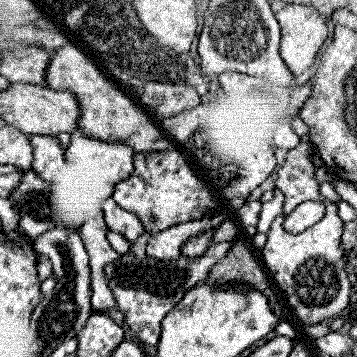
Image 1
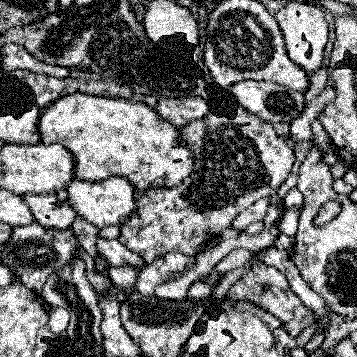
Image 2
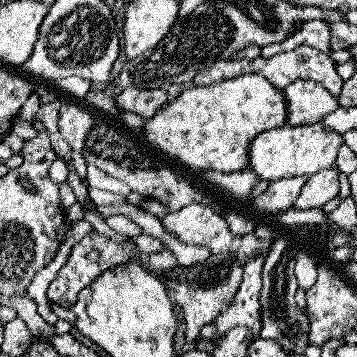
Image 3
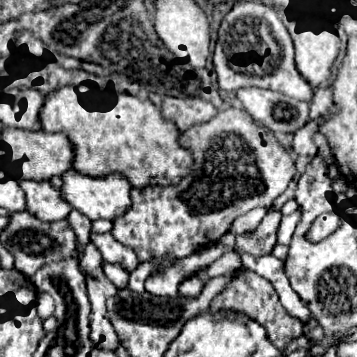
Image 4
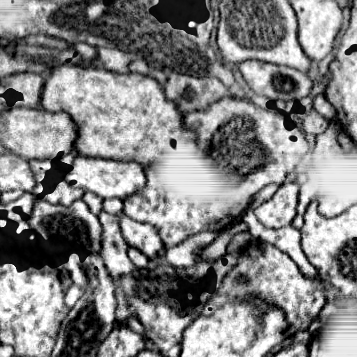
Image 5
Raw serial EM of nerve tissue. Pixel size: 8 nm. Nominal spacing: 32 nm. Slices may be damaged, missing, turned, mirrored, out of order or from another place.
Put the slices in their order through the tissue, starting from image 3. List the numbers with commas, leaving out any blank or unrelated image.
3, 2, 4, 1, 5

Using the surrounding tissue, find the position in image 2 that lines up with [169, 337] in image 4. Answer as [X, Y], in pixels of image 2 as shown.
[184, 337]

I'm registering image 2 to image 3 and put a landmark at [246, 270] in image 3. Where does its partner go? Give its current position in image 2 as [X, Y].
[115, 312]

